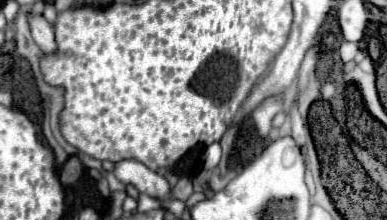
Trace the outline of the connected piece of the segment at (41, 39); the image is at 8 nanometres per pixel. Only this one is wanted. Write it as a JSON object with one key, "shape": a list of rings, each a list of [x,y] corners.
{"shape":[[[29,17],[29,25],[33,31],[35,43],[41,47],[43,53],[53,55],[57,53],[57,43],[55,43],[55,31],[53,27],[45,21],[45,17]]]}

